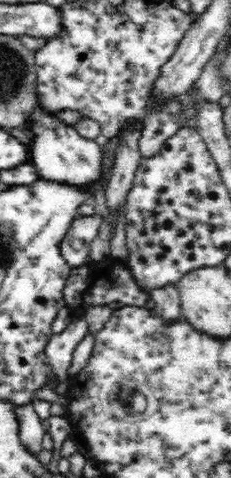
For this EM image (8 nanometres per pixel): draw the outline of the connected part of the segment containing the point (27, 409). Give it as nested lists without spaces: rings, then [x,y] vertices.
[[[32,402],[16,407],[19,422],[19,438],[30,455],[40,455],[43,449],[43,439],[46,435],[42,429],[42,419],[34,412]]]

